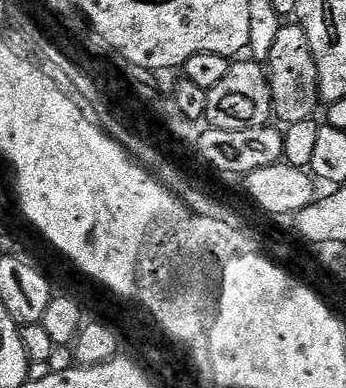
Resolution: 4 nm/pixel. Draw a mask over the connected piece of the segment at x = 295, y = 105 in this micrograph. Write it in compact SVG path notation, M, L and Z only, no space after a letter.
M298 23L280 24L273 49L269 51L265 62L267 82L271 84L271 112L276 122L288 126L301 123L316 116L315 108L321 105L319 100L319 76L317 63L313 59L313 51L309 47L309 39L303 26Z

